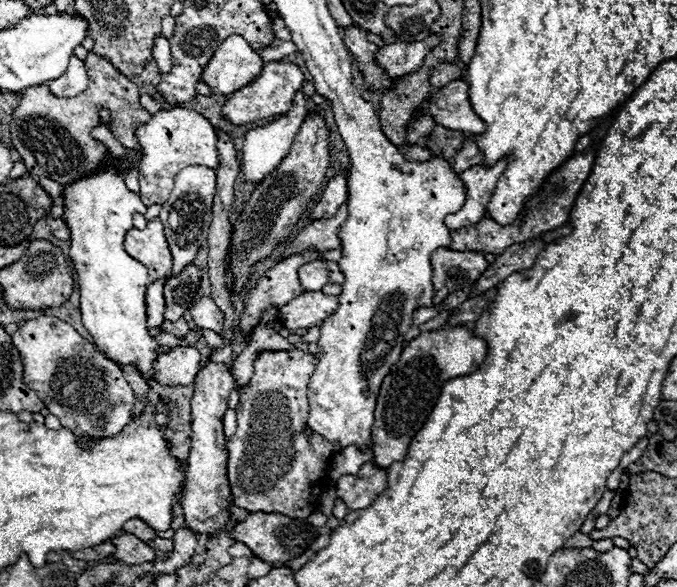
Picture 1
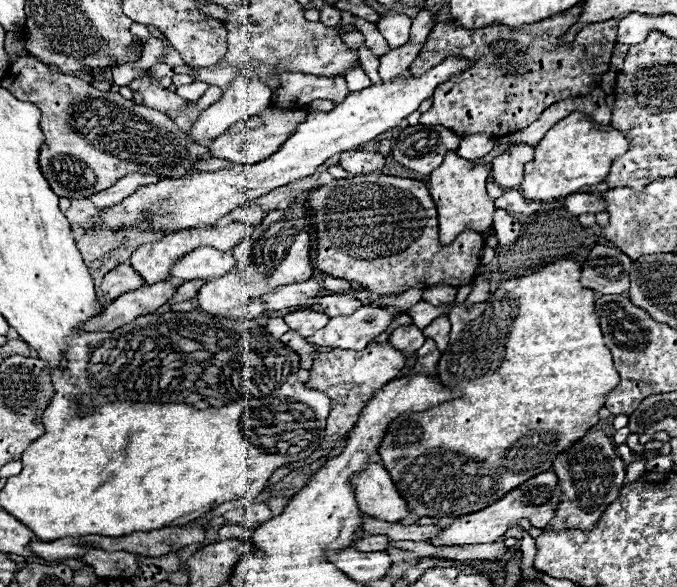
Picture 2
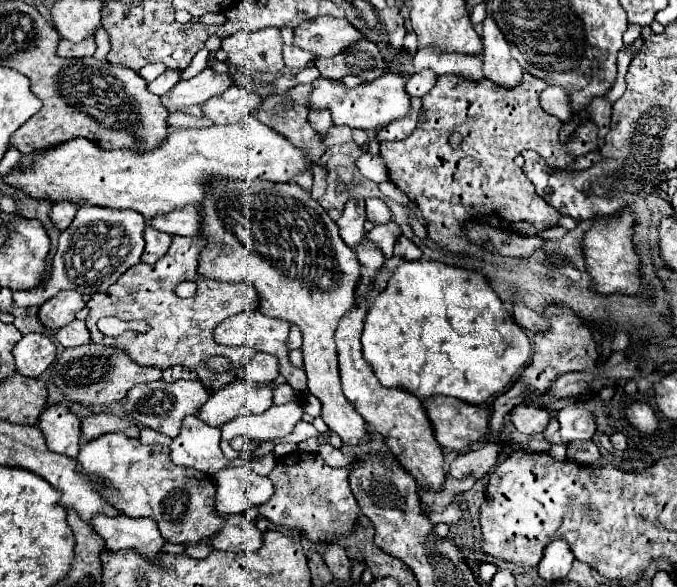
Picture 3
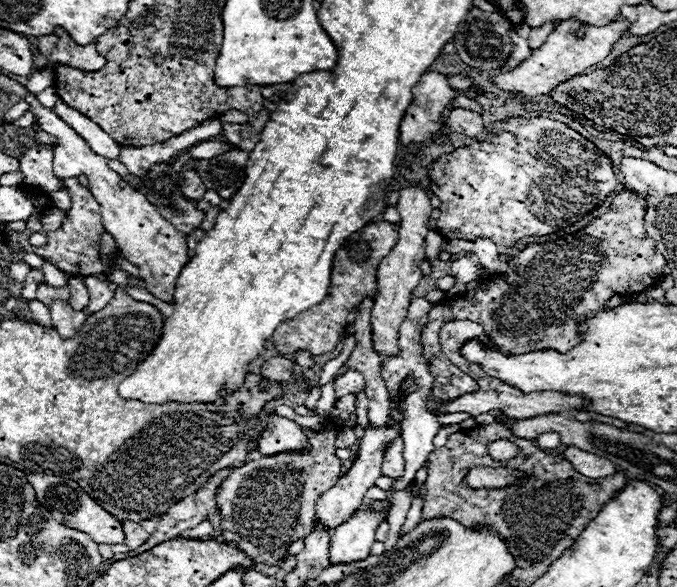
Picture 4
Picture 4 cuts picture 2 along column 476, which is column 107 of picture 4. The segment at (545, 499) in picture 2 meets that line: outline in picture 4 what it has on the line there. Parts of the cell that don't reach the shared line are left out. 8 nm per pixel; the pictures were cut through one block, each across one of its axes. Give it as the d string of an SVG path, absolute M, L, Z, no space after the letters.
M32 472L28 474L28 482L32 484L32 488L36 490L36 498L38 502L64 526L76 528L76 530L84 530L86 534L90 534L98 544L122 544L124 542L124 530L122 530L122 522L118 518L114 518L110 512L106 512L100 504L96 504L94 498L90 498L86 494L86 490L68 478L60 478L54 474L42 474L42 472Z

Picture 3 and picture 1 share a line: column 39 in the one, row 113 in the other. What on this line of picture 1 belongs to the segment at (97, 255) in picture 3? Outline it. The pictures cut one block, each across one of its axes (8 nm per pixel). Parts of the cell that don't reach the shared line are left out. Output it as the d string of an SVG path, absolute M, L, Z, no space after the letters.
M298 90L294 96L294 106L288 114L280 116L278 120L266 124L266 126L258 126L246 134L244 146L242 146L242 172L244 172L246 180L260 182L282 162L282 158L288 154L304 118L306 118L306 96L302 90Z

